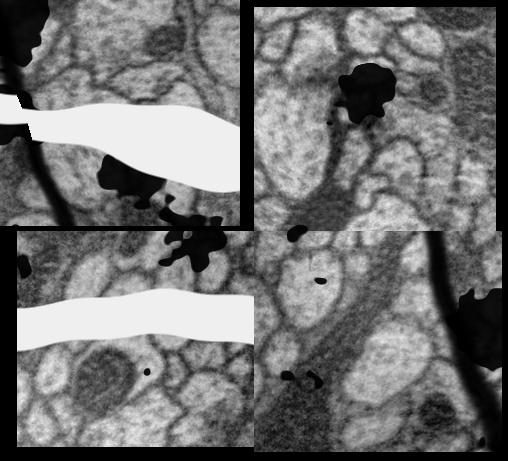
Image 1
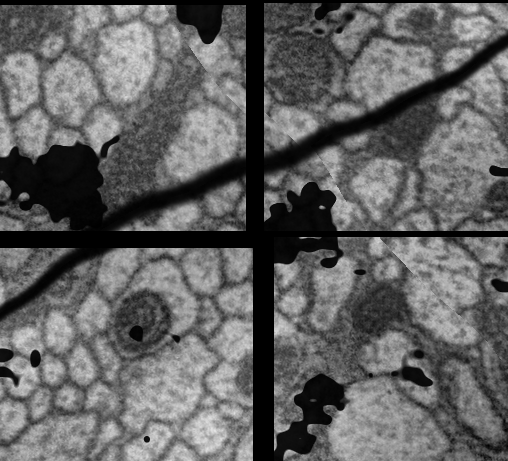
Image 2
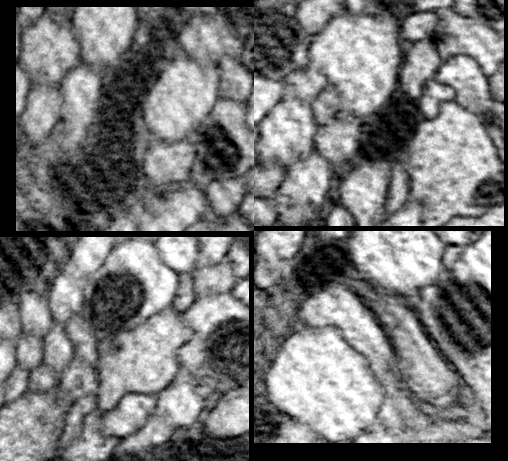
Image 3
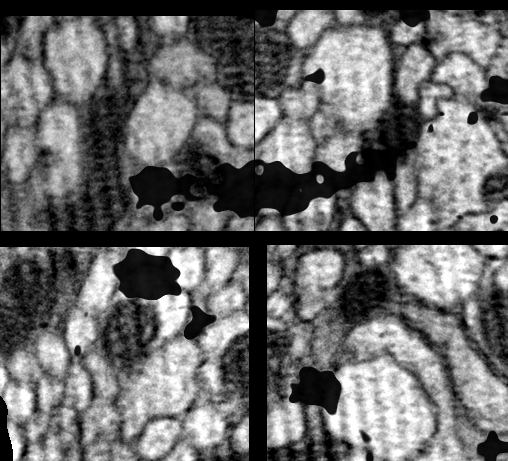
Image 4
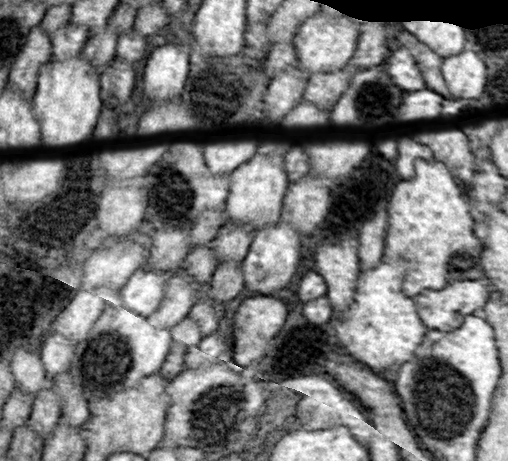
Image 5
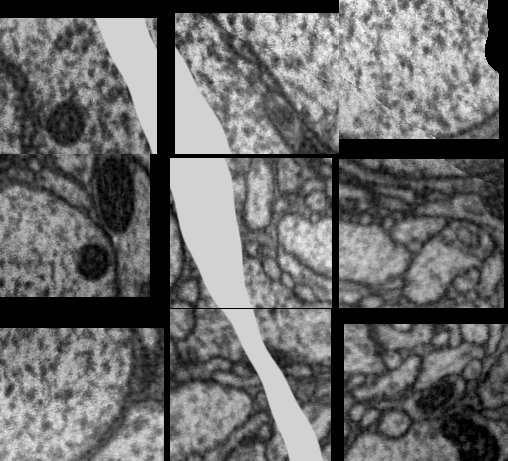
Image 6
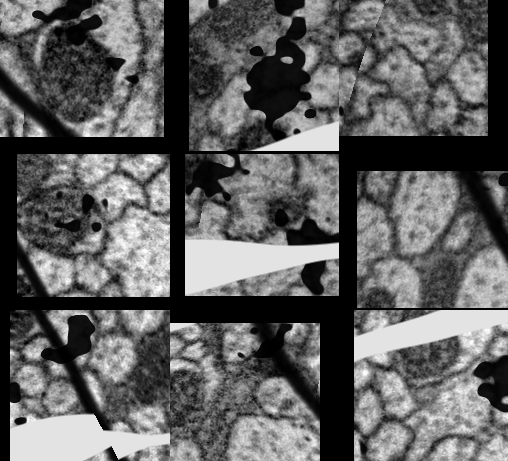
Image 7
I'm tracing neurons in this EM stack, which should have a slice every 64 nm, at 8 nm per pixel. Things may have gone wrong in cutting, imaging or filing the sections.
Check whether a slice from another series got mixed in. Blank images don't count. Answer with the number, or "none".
6

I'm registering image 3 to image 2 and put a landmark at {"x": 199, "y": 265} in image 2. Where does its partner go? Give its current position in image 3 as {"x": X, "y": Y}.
{"x": 177, "y": 241}

